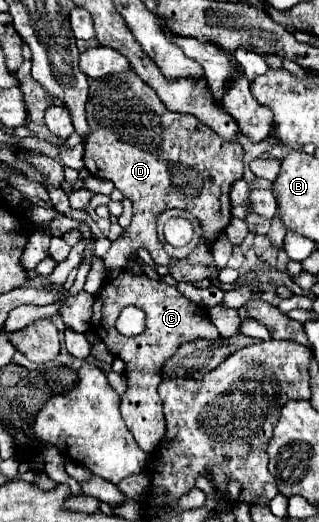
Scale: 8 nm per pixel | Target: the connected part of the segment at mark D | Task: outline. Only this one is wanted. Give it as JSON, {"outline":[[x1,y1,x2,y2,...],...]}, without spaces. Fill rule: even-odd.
{"outline":[[132,70,90,80,86,116,90,136,84,140,84,168,92,176,112,180,134,208,130,226,112,242,112,248,104,256,104,266,110,270,124,268,132,254,146,248,158,266,170,268,170,276,210,278,208,268,216,268,216,264,204,244,184,260,162,256,162,242,156,236,156,218,162,210,182,208,202,222,206,240,224,230,232,220,230,188,236,180,244,178,246,164,242,146,222,140,212,128,190,114,170,112,158,94]]}

